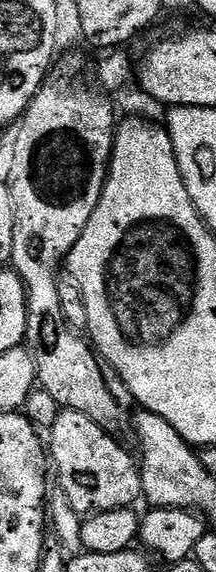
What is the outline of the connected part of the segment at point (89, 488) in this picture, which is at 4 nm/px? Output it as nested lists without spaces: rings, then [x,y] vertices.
[[[68,410],[58,414],[49,428],[51,463],[55,466],[55,479],[63,490],[62,498],[83,517],[97,511],[130,508],[131,502],[140,498],[143,489],[136,460],[131,460],[103,431],[100,424]]]

